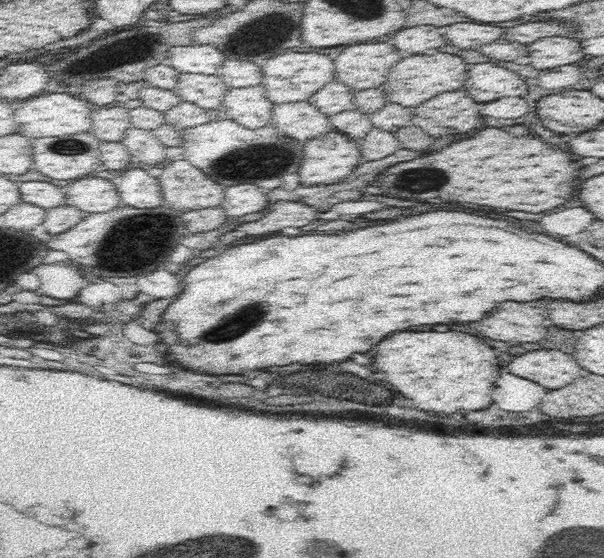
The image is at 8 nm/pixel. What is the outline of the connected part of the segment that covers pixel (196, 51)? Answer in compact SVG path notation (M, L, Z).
M191 43L169 48L167 62L178 73L217 74L226 57L211 44Z

